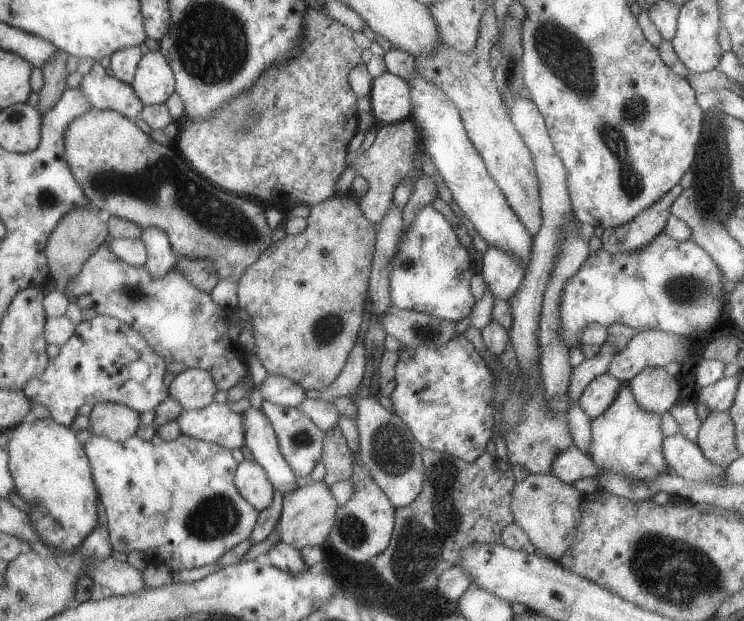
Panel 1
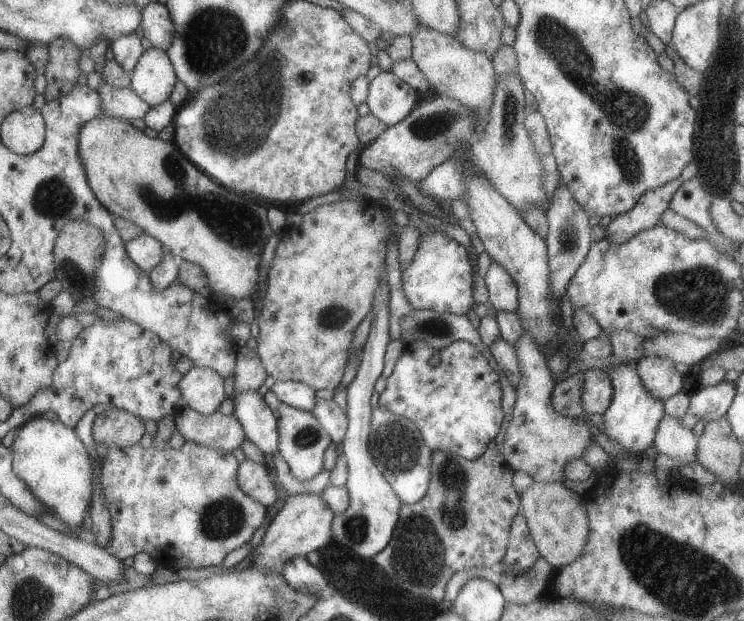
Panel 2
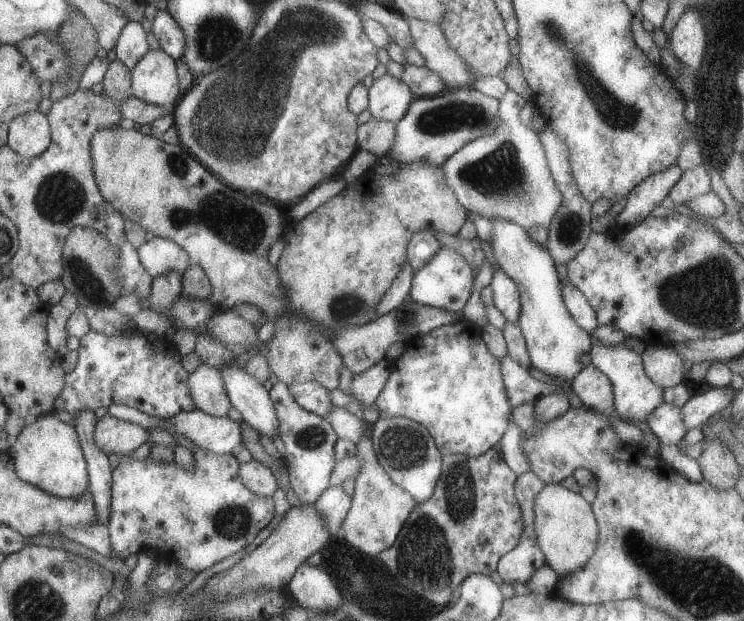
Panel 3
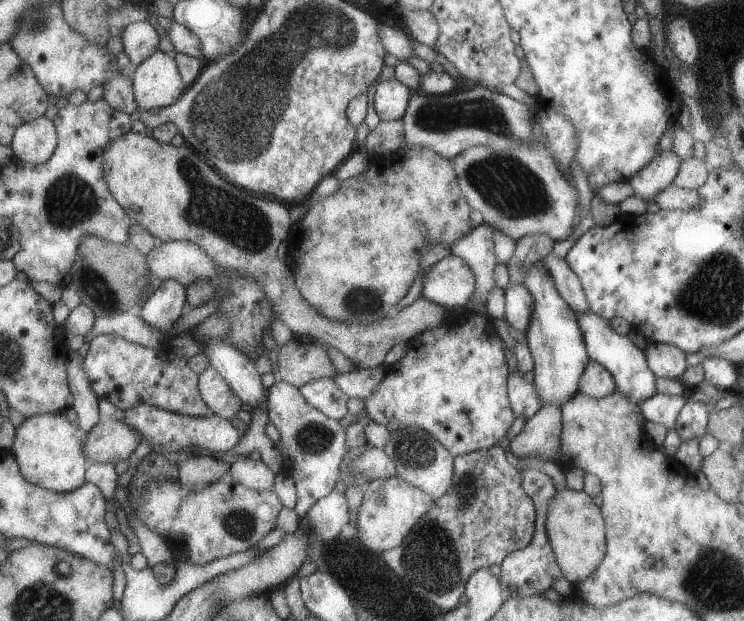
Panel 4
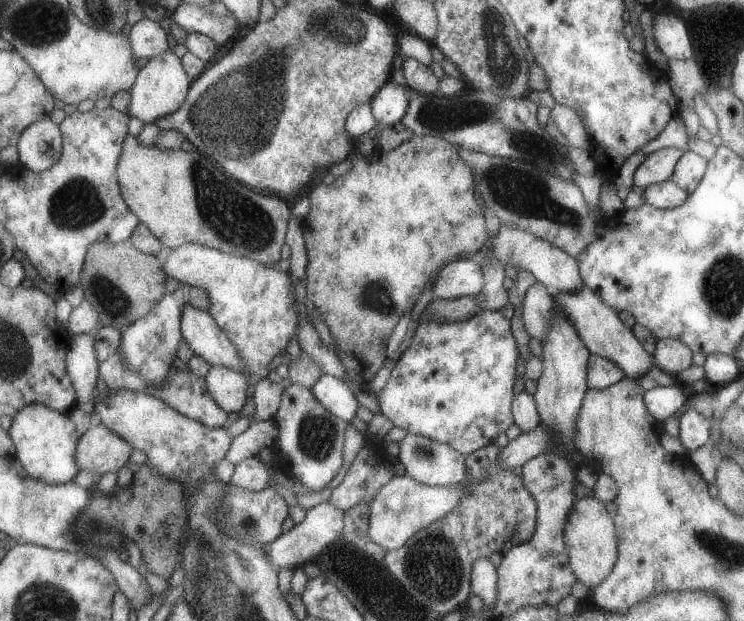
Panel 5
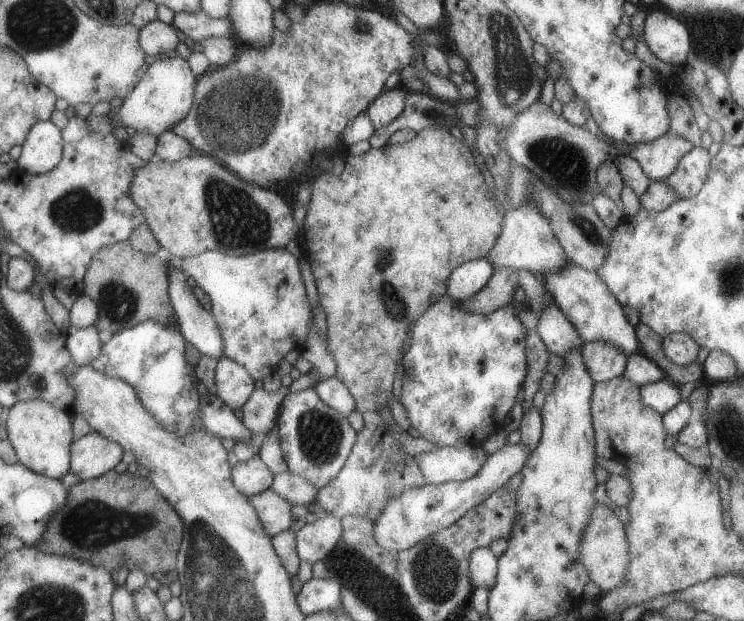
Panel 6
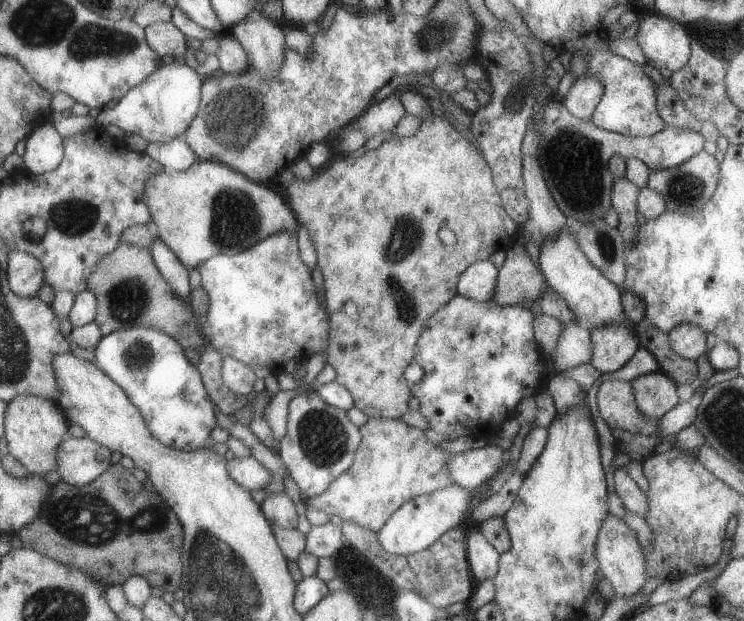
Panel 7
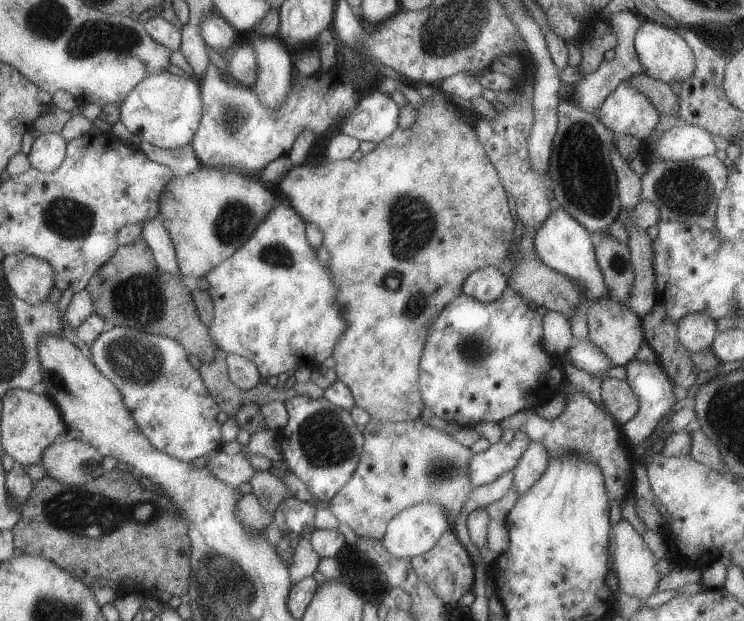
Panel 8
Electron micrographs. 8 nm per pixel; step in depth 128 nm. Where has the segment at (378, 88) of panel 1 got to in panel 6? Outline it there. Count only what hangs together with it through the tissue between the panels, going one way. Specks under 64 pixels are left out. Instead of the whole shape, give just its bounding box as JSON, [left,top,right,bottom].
[366,86,406,129]

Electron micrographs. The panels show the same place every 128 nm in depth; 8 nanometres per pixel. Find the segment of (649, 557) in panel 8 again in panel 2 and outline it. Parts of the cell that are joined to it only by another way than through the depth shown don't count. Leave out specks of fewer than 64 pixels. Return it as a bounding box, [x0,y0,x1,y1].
[520,482,589,568]

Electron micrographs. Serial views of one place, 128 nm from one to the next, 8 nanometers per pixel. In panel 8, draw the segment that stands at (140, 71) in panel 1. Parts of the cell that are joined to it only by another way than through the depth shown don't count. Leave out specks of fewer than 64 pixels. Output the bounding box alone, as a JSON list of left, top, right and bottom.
[119,71,203,149]

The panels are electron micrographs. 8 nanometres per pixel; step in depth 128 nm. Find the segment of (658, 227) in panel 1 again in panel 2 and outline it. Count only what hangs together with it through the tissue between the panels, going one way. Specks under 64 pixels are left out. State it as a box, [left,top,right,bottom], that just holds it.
[606,177,682,244]

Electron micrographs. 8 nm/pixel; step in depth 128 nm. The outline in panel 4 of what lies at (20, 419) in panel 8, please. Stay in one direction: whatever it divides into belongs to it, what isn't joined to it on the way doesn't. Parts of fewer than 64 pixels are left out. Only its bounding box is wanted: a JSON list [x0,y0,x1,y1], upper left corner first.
[12,412,88,492]

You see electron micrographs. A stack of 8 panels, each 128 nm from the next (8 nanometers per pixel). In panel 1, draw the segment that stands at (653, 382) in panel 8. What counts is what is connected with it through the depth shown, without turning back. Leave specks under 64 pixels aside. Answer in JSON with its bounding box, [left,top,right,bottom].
[662,433,728,485]

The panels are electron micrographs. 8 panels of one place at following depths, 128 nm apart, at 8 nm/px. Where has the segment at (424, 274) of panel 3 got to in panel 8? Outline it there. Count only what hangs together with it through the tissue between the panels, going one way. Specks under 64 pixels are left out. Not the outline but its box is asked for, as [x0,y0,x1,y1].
[463,266,508,303]

